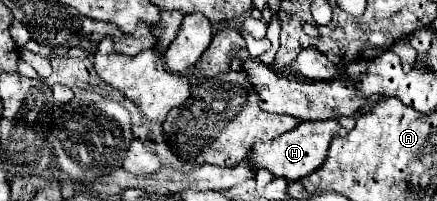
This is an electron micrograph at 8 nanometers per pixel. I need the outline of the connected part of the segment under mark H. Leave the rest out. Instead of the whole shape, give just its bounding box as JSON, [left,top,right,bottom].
[250,119,348,181]

